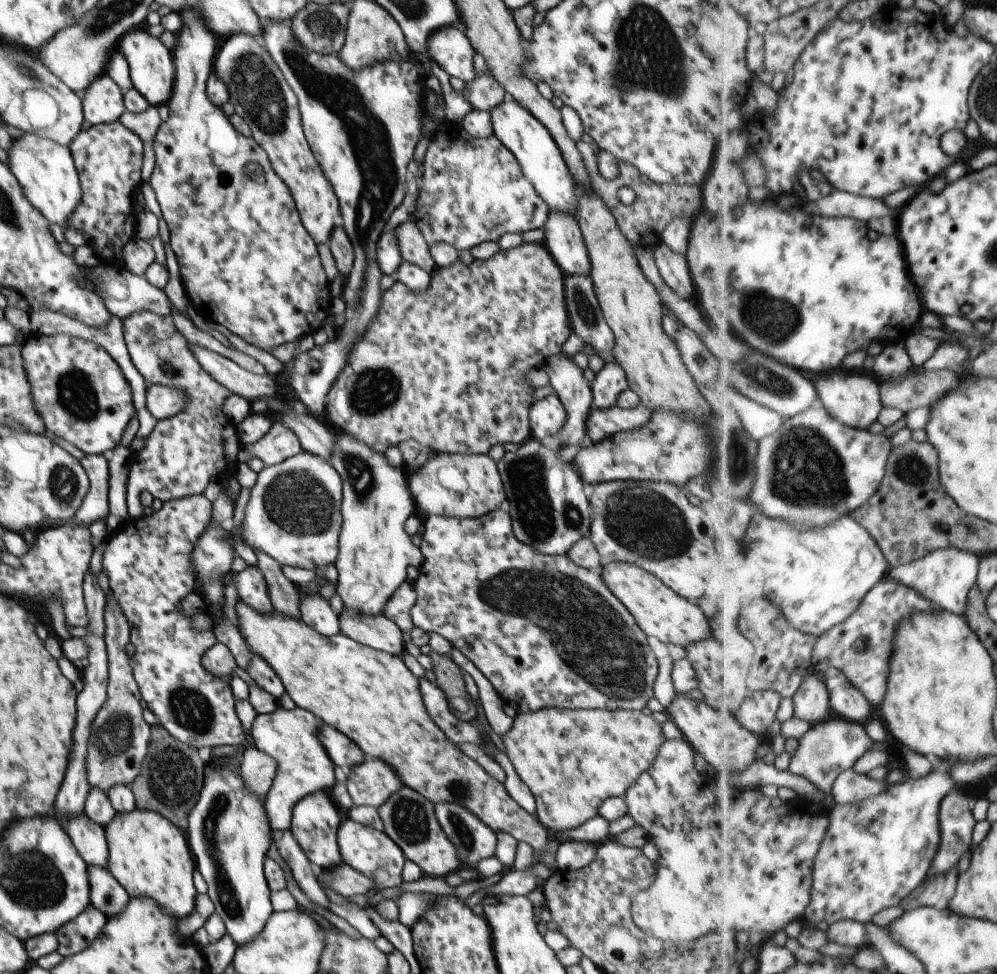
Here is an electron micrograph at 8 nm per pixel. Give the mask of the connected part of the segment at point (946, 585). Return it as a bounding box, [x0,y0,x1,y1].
[890,546,981,616]

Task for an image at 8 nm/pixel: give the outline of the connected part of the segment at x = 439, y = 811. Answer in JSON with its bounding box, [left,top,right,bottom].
[434,802,497,868]

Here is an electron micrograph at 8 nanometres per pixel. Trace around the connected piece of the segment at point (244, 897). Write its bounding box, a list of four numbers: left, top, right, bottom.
[185,757,274,947]

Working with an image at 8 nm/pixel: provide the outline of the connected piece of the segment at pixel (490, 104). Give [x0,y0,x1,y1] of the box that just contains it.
[459,72,507,112]

